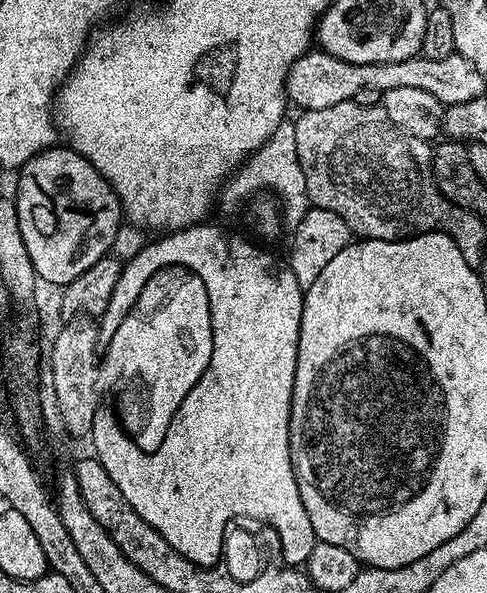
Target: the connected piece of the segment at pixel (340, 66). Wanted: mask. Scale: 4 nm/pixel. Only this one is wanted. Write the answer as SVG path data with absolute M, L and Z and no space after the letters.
M316 49L316 110L324 107L332 107L336 103L355 100L364 89L374 89L377 93L393 90L401 87L421 88L429 91L444 106L456 105L456 58L459 56L454 52L443 59L430 59L423 55L411 57L408 60L400 60L398 63L378 64L354 64L338 59L321 49Z

